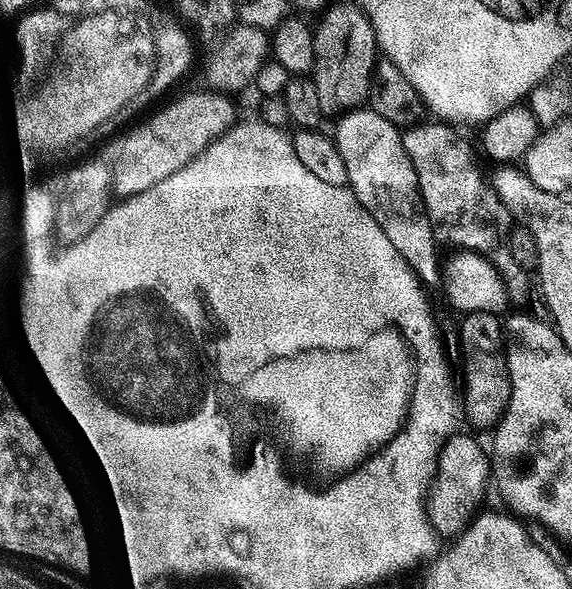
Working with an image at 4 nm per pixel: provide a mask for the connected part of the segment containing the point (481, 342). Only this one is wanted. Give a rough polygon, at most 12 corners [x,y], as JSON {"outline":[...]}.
{"outline":[[469,312],[459,334],[469,378],[465,416],[491,430],[509,406],[505,328]]}

